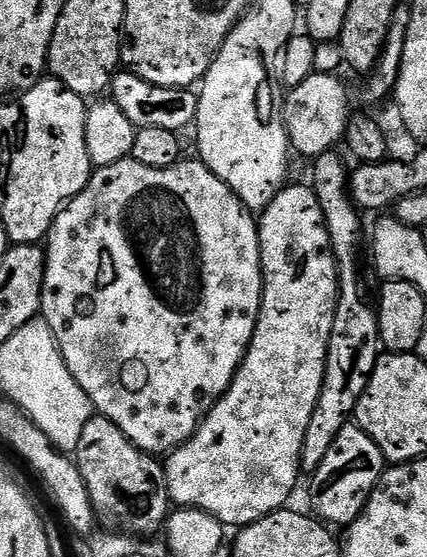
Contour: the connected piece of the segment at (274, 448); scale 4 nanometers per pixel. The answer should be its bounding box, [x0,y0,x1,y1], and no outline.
[164,185,338,529]

